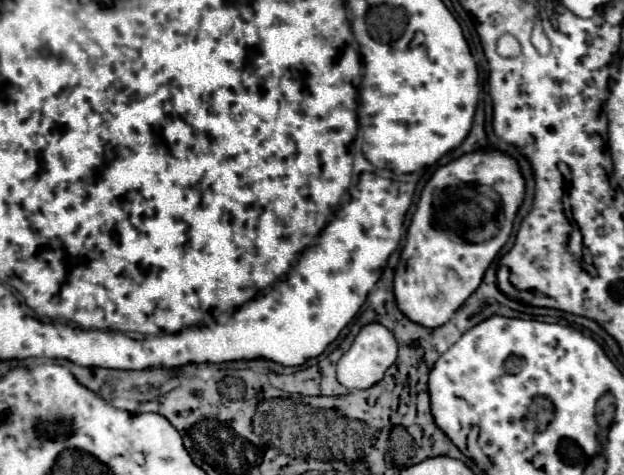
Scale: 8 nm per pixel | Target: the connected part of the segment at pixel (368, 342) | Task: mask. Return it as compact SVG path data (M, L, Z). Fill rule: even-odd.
M367 324L361 328L357 338L353 340L351 348L339 358L337 362L337 380L349 388L349 390L363 390L377 384L385 370L395 362L397 358L397 342L395 336L381 324Z

